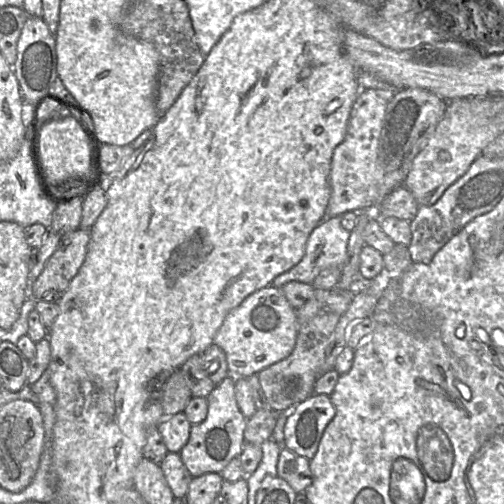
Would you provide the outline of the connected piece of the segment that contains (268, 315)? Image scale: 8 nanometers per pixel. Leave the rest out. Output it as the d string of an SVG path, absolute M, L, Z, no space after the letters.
M271 284L249 295L227 314L213 344L225 352L229 376L247 378L288 357L295 347L297 335L295 309L282 289Z

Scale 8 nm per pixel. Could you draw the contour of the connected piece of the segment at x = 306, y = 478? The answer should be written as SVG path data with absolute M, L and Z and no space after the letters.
M283 447L277 464L277 474L284 479L296 493L304 493L312 481L310 461L304 456Z

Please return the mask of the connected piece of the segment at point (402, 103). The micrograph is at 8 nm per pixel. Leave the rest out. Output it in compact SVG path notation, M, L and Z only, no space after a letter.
M395 89L387 106L380 138L380 159L387 171L402 172L406 179L413 160L425 147L437 124L443 118L447 102L426 89Z

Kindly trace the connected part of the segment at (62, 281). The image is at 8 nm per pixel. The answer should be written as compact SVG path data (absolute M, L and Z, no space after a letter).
M79 228L64 234L42 272L31 280L29 296L40 300L50 290L65 292L85 261L89 242L90 230Z

